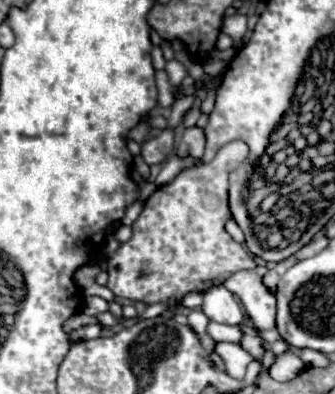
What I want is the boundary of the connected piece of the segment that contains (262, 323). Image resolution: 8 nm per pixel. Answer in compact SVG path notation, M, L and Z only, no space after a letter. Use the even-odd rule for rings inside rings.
M259 265L255 269L237 271L223 283L231 293L235 293L241 299L253 325L261 333L275 327L275 295L263 283L265 273L267 267Z

